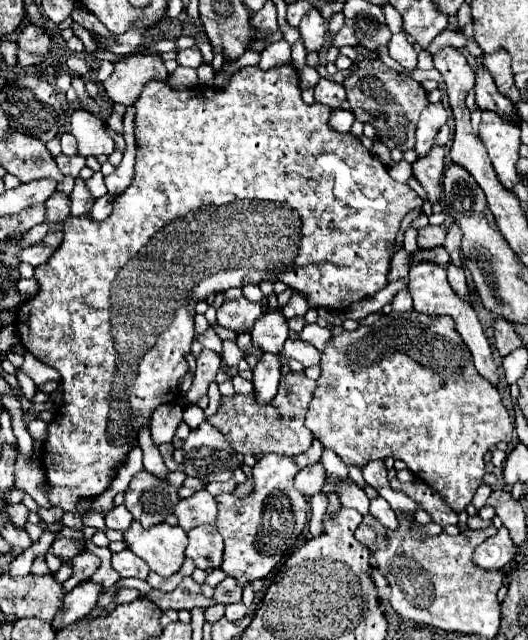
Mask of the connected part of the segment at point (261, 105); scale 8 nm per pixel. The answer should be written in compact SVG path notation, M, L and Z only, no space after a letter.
M285 64L285 66L275 66L275 68L269 68L269 70L261 70L259 66L245 66L245 68L241 68L241 70L237 70L237 72L233 74L233 78L231 78L233 84L231 84L231 80L229 80L227 88L221 88L221 90L219 90L219 88L197 86L195 90L185 90L185 92L181 90L181 92L179 92L179 90L173 90L171 86L167 86L167 80L151 80L151 82L147 82L147 86L143 86L139 98L137 98L135 104L133 104L133 108L135 108L135 122L133 122L133 124L135 124L137 158L135 158L135 176L133 176L129 188L113 200L113 212L111 212L111 216L109 216L107 220L103 220L103 222L93 222L93 220L87 218L87 214L83 214L83 216L79 216L79 218L69 216L69 218L65 220L65 240L63 240L63 244L55 250L55 254L51 256L51 260L49 260L47 264L35 268L35 278L37 278L37 282L39 282L39 292L37 292L35 298L23 302L23 306L17 310L17 330L21 328L19 338L21 338L21 344L27 348L27 352L31 352L39 362L43 362L43 364L47 364L47 366L51 366L51 368L55 368L55 370L59 372L61 382L63 382L63 392L65 392L63 408L59 408L57 414L53 416L53 420L49 422L47 440L43 442L43 450L45 450L45 452L43 452L43 458L41 458L41 464L43 464L45 474L47 474L47 486L49 486L49 490L47 490L47 500L49 500L51 506L59 506L59 508L63 508L63 512L77 514L77 508L79 508L79 502L81 502L81 500L85 500L85 498L97 498L99 494L103 494L103 492L111 486L111 482L113 482L113 478L115 478L115 470L127 460L129 450L131 450L133 446L137 446L135 438L139 436L139 430L151 422L153 410L155 410L157 406L161 406L161 404L177 402L177 398L179 398L179 380L181 380L181 378L185 376L185 372L189 370L189 366L187 366L187 362L185 362L185 354L189 352L191 342L193 342L193 338L195 338L193 318L195 318L195 304L197 304L199 300L207 300L207 296L211 296L211 294L215 294L215 292L219 292L219 290L235 288L235 286L259 284L259 282L263 282L263 280L269 280L269 282L281 280L281 282L285 282L289 288L293 288L293 290L297 290L297 292L303 292L305 298L309 300L309 306L311 306L311 308L325 306L325 308L343 312L343 310L347 310L353 302L363 300L363 298L367 298L367 296L375 296L381 288L387 286L387 274L389 274L391 258L393 258L393 252L395 252L395 250L393 250L393 244L395 244L395 236L397 236L397 232L399 232L401 220L405 218L407 212L411 212L413 208L421 206L423 200L421 200L407 184L395 182L395 180L387 174L385 164L381 164L369 150L365 150L365 148L361 146L361 142L359 142L357 136L353 136L353 134L349 134L349 132L347 132L347 134L341 134L341 132L333 130L333 128L329 126L329 116L331 116L331 108L329 108L329 106L323 106L323 104L305 104L303 98L301 98L301 90L299 90L299 80L297 80L297 76L299 76L297 70L295 70L295 78L293 78L293 66Z

